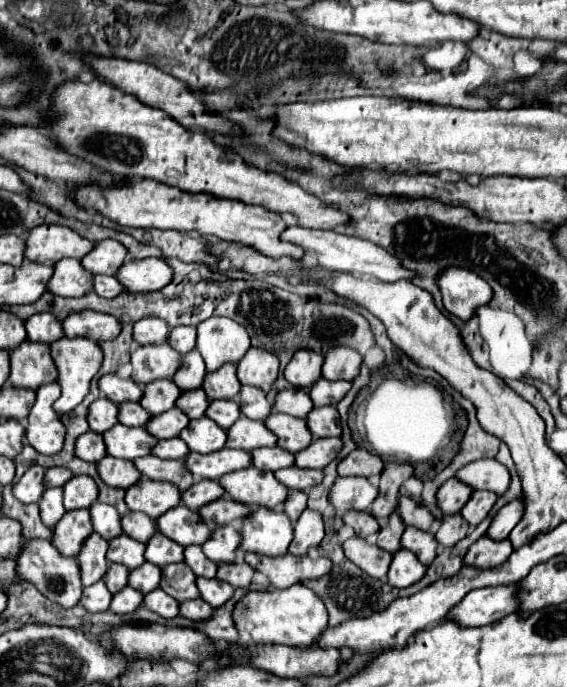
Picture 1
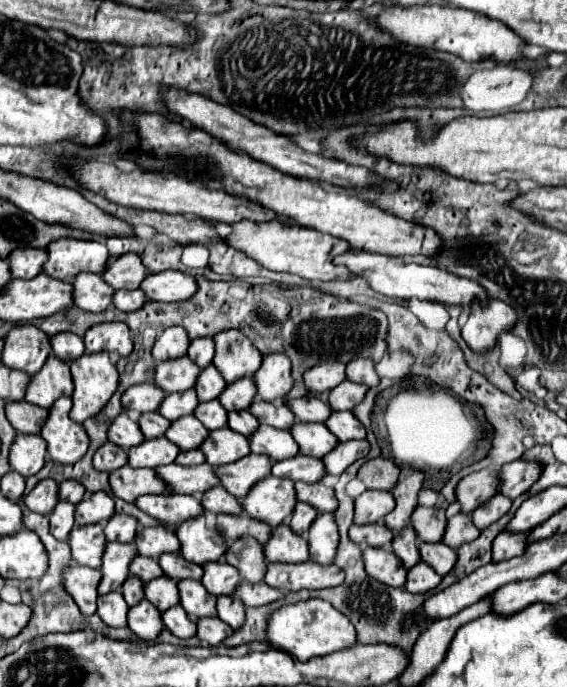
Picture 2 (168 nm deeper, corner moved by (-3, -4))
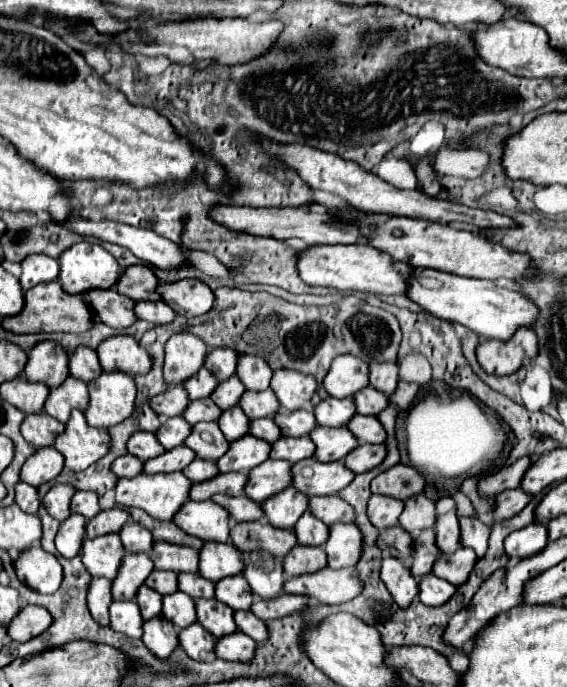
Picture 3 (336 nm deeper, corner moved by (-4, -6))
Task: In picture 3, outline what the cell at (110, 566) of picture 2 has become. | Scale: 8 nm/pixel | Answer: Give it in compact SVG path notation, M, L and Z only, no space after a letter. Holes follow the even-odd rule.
M128 553L122 571L118 571L118 579L114 579L112 593L116 601L134 601L138 589L144 585L144 581L154 571L150 555L132 555Z

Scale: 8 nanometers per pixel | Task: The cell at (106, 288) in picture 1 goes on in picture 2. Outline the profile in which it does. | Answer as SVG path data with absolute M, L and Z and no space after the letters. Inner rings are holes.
M117 289L113 291L113 305L119 309L119 311L133 311L133 309L139 309L143 303L147 301L145 293L141 293L141 289Z

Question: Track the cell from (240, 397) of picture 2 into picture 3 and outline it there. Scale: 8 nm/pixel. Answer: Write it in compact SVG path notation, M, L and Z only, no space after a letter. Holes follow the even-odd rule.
M272 389L266 391L246 391L242 395L240 407L250 415L250 419L260 419L260 417L274 417L280 411L278 397L274 395Z

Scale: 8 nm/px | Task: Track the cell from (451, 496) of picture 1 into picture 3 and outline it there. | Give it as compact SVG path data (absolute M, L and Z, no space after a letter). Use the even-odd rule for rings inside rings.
M522 457L512 465L502 467L500 471L484 477L478 483L478 491L482 497L494 497L506 489L514 489L520 487L520 481L524 477L524 473L528 471L528 467L532 465L532 457Z

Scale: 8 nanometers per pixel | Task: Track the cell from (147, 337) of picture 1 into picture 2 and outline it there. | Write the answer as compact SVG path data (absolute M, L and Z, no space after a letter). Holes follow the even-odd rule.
M169 327L165 329L153 343L153 359L167 361L167 359L177 359L185 355L185 347L189 345L189 337L185 329L181 327Z

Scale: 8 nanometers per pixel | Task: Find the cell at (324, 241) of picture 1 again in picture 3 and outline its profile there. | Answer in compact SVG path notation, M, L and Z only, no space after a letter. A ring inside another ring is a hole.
M418 269L416 275L410 279L406 295L422 309L430 311L434 317L446 319L450 323L460 323L472 329L482 339L510 341L518 329L532 329L540 313L536 303L520 291L510 291L506 287L496 285L494 281L458 277L434 269Z

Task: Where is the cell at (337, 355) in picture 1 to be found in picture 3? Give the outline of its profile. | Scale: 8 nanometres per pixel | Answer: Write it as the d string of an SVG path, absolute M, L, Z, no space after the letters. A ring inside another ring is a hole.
M370 363L370 385L378 391L392 395L398 387L398 365L396 363Z

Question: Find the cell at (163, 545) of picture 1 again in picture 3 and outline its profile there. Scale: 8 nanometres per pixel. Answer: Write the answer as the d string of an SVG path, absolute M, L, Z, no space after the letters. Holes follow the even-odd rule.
M178 575L180 589L190 595L192 599L212 599L214 597L214 583L202 579L202 575Z

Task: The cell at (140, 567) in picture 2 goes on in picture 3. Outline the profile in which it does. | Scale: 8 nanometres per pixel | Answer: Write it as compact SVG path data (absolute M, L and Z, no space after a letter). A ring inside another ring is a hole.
M152 571L146 585L154 587L160 595L172 595L178 591L178 575L174 571Z

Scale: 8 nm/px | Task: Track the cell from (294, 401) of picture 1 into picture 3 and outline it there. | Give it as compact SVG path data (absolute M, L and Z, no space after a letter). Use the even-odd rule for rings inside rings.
M328 397L326 401L320 401L320 405L314 407L314 413L318 423L324 427L344 427L356 415L356 403L352 397Z

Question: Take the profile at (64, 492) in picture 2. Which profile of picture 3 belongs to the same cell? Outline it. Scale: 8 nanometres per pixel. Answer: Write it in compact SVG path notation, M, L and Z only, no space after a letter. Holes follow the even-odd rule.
M76 491L74 499L72 499L72 513L80 513L86 519L92 519L100 511L102 511L102 507L98 503L98 495L94 495L90 491Z

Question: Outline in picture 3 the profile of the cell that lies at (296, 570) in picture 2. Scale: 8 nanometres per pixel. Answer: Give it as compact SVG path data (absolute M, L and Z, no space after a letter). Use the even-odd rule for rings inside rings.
M354 567L346 569L322 569L314 575L300 575L298 579L286 581L286 593L300 593L318 599L324 605L338 605L352 601L362 593L364 583Z

